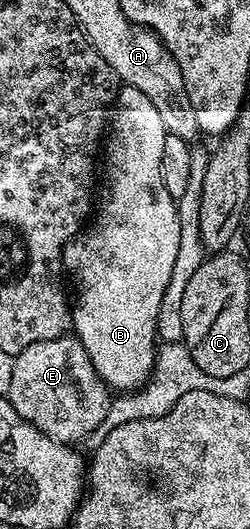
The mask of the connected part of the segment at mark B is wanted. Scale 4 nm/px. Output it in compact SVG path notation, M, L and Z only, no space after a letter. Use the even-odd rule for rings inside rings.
M124 84L123 87L117 91L114 111L110 116L110 131L107 133L106 143L102 148L102 176L103 179L104 176L108 179L108 189L104 192L104 201L102 201L101 204L99 201L98 211L94 216L96 228L90 229L91 227L89 227L87 230L81 231L64 248L65 273L71 274L71 272L76 272L76 280L80 283L80 293L74 296L72 328L74 329L75 335L80 337L86 354L90 354L92 365L96 373L102 377L109 389L115 390L120 394L127 393L129 390L139 390L143 388L144 384L152 377L152 368L155 366L158 349L156 319L158 318L162 296L166 292L166 286L169 285L170 276L173 273L174 260L178 253L179 214L177 212L177 201L172 199L169 191L166 190L165 183L162 182L162 150L166 143L167 136L168 132L164 128L162 114L158 114L158 110L154 107L154 102L150 102L150 98L146 98L146 94L142 94L142 90L134 90L134 86Z

